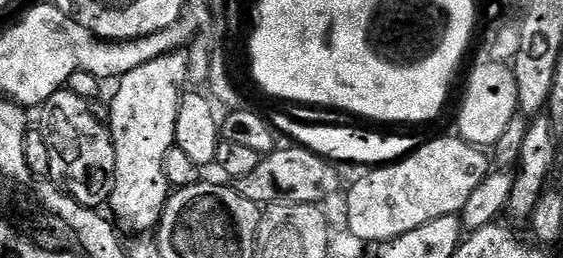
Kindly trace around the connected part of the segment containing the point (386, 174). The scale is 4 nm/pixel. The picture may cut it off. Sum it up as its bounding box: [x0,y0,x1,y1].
[346,136,492,242]

